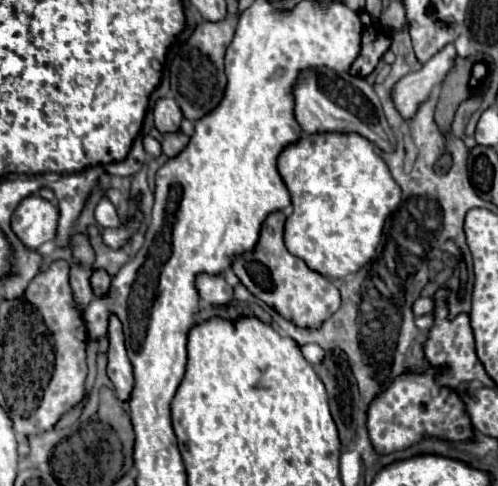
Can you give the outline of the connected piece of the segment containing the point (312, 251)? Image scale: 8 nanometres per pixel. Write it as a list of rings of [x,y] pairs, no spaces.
[[[319,132],[301,136],[297,142],[285,146],[277,160],[279,174],[291,194],[293,214],[285,224],[285,246],[293,256],[299,256],[307,266],[323,276],[343,278],[357,272],[375,254],[385,218],[397,208],[401,188],[391,178],[387,164],[377,154],[375,146],[357,132]]]

